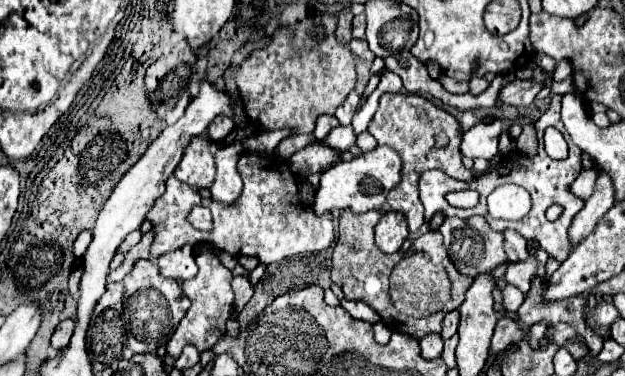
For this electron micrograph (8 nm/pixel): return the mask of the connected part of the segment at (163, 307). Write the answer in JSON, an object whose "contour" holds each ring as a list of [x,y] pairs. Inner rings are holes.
{"contour":[[[138,260],[134,268],[124,278],[124,328],[128,336],[128,348],[136,352],[156,352],[160,346],[164,346],[172,332],[178,328],[180,320],[186,316],[190,308],[190,300],[184,296],[176,280],[166,280],[160,276],[158,266],[150,260]]]}

